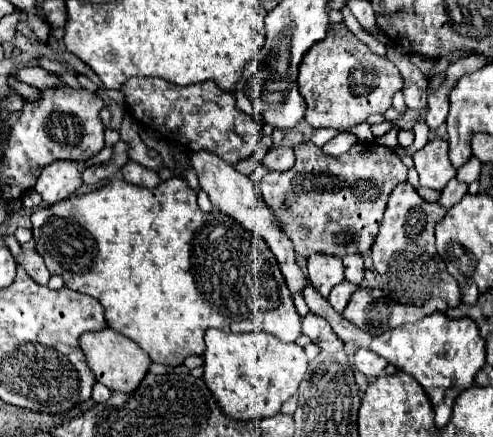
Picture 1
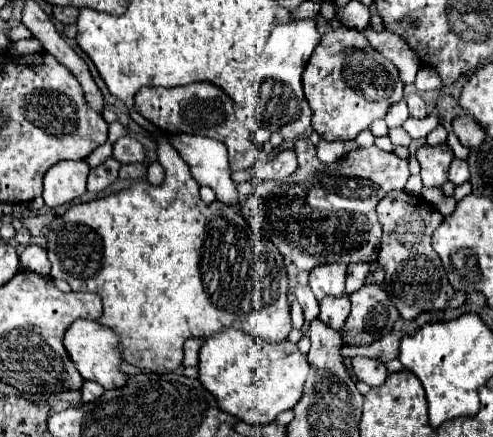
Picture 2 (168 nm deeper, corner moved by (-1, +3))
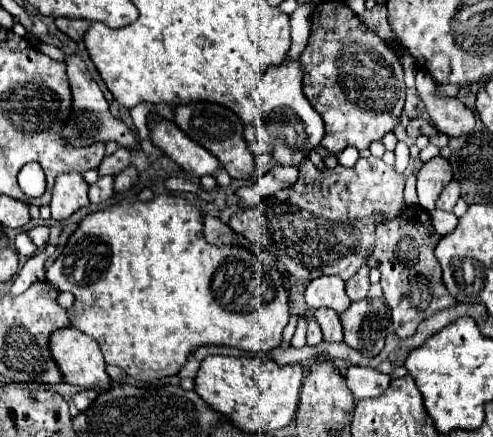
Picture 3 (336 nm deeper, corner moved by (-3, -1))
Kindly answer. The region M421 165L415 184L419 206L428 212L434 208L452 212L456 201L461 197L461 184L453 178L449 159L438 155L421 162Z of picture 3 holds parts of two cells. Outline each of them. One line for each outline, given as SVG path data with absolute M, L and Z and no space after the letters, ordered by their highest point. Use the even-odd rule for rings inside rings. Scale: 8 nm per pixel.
M438 155L429 161L421 162L421 165L415 184L419 206L432 212L438 196L453 178L452 164L446 157Z
M452 178L448 182L448 186L443 189L442 193L436 200L435 209L439 209L445 212L452 212L453 207L456 205L456 201L461 197L461 184L460 182Z

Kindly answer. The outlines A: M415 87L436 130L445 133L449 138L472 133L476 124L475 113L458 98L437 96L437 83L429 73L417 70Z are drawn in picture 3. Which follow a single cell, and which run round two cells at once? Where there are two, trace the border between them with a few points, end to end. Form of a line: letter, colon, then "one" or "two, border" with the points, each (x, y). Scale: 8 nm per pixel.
A: one

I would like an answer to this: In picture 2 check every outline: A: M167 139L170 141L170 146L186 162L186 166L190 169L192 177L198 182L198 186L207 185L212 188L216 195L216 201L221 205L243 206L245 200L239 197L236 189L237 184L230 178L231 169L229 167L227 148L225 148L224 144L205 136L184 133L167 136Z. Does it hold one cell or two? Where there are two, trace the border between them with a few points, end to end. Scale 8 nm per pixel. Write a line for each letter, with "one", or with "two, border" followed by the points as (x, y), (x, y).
A: one

